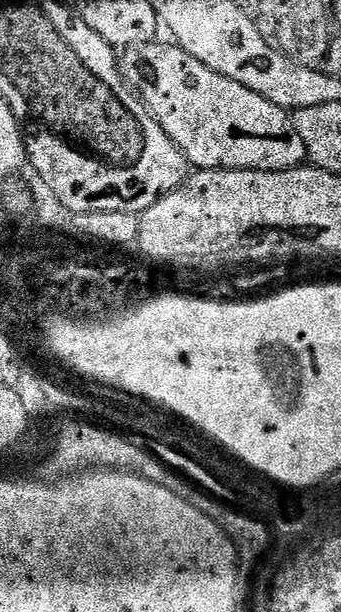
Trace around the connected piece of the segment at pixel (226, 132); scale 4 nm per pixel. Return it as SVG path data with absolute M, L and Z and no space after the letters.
M159 43L138 44L122 53L123 80L142 100L147 113L159 123L161 130L165 130L165 134L169 134L172 142L181 149L188 165L199 170L228 168L280 172L301 168L308 163L305 142L301 142L301 134L297 134L297 126L288 109L269 102L269 98L261 98L261 94L249 90L249 86L241 86L241 82L233 82L233 78L209 70L209 66L197 62L193 54L178 44Z

